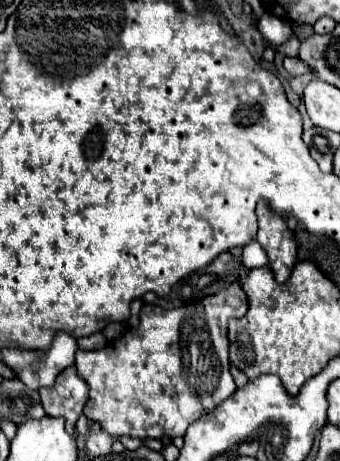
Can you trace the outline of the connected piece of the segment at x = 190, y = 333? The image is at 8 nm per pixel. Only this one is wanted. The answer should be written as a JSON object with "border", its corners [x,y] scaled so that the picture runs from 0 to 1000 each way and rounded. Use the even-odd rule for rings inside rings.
{"border":[[[703,607],[674,616],[662,633],[538,668],[479,672],[426,659],[409,707],[379,711],[362,733],[303,759],[226,759],[221,798],[262,833],[250,902],[297,920],[332,950],[538,946],[556,920],[626,894],[697,846],[674,807],[668,698],[721,677],[726,642]]]}

